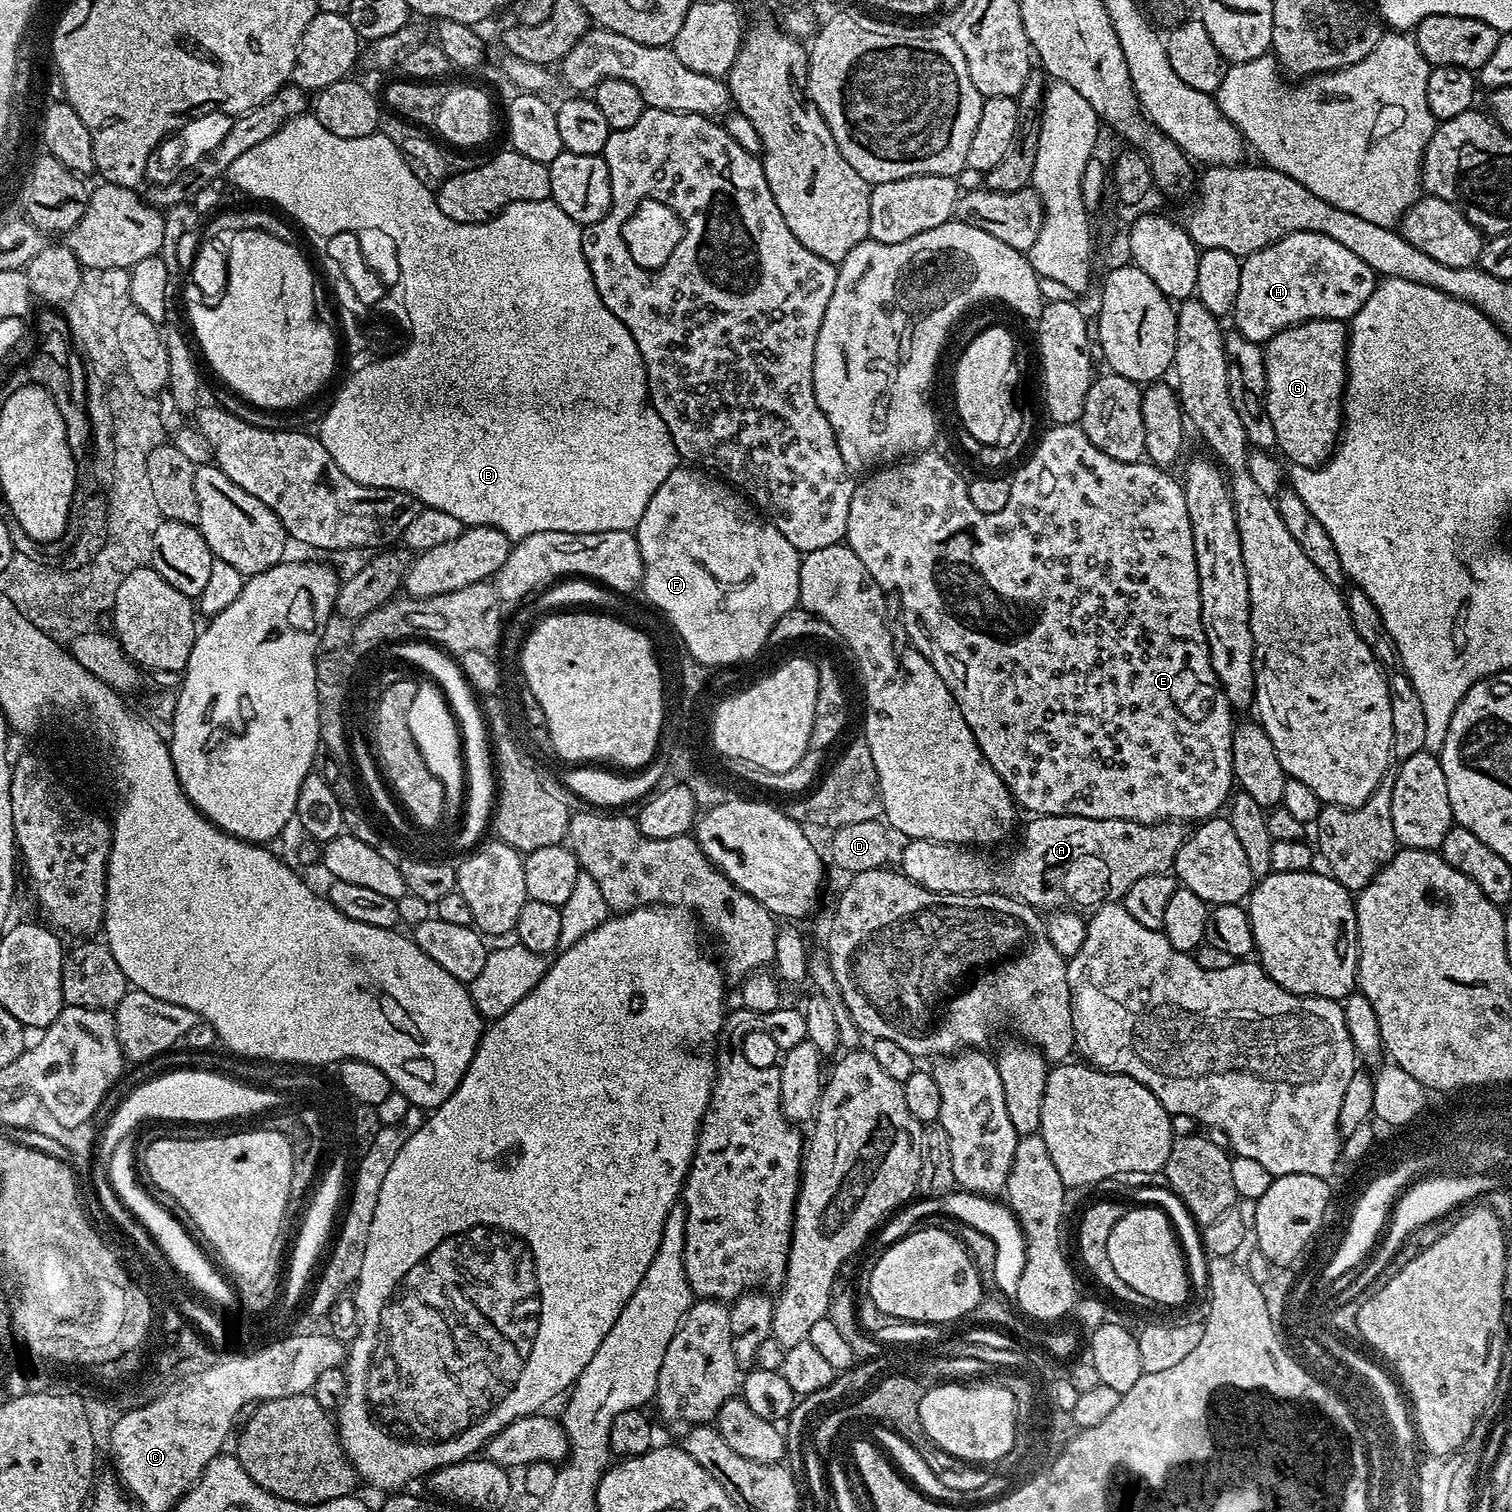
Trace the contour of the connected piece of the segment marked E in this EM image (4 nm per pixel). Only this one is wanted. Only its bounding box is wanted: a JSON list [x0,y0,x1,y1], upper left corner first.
[847,423,1234,824]

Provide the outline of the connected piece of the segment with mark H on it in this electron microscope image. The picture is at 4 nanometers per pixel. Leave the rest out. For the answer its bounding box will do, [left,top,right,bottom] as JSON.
[1231,232,1378,346]

